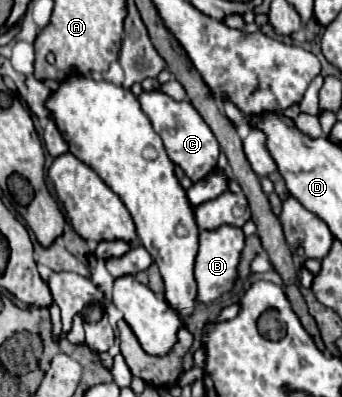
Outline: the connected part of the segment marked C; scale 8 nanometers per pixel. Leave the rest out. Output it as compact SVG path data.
M160 90L142 92L138 96L138 100L142 104L142 110L150 118L156 134L162 138L170 160L174 164L178 164L192 182L202 180L206 174L210 174L216 168L220 146L218 146L210 126L206 126L206 122L202 122L202 116L194 110L194 106L190 106L188 100L176 102L176 100L172 100L168 94L164 94Z

